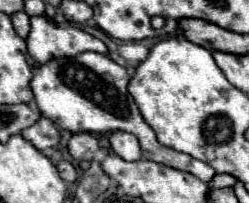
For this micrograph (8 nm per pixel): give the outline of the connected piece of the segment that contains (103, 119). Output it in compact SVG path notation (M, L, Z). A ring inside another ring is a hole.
M80 53L70 59L52 59L44 65L38 65L34 69L32 91L40 113L70 133L126 131L138 137L142 153L150 161L192 173L202 181L208 181L212 175L216 175L214 169L210 169L210 165L206 165L204 161L194 161L192 157L186 157L184 153L178 153L170 147L162 147L158 143L154 131L150 129L150 125L146 125L146 121L142 121L142 115L126 89L128 81L128 71L114 63L108 55Z

